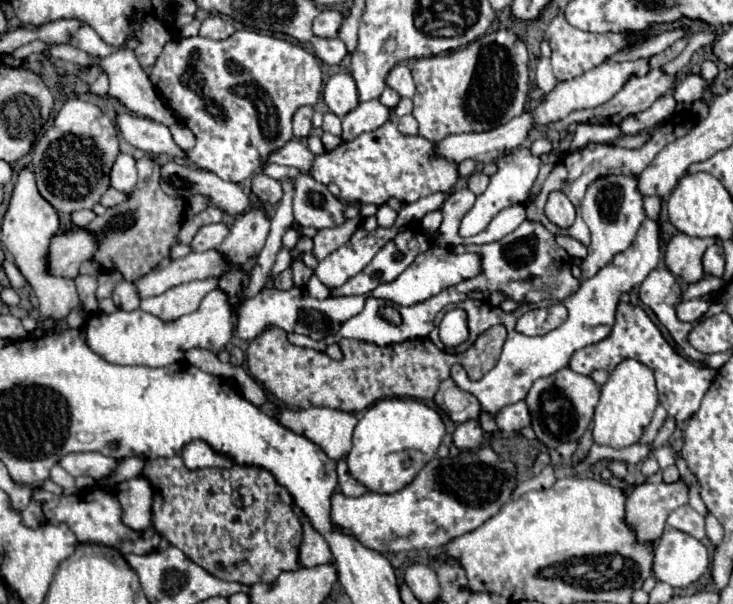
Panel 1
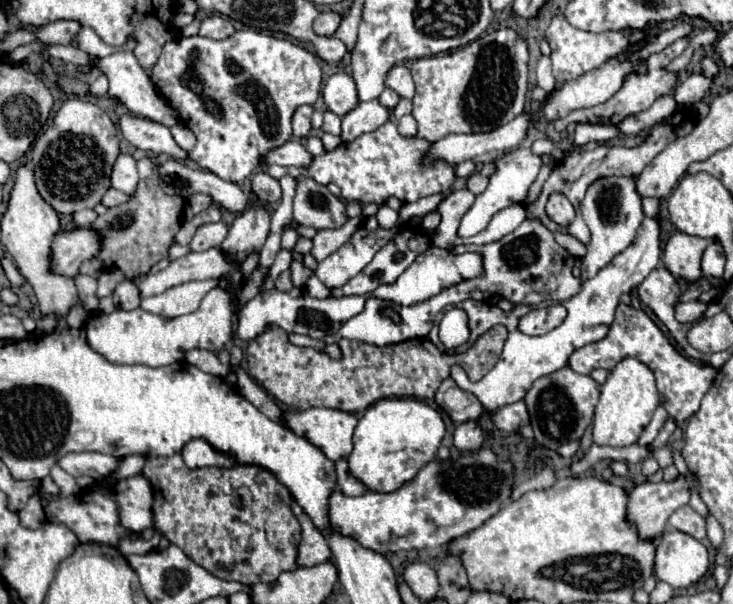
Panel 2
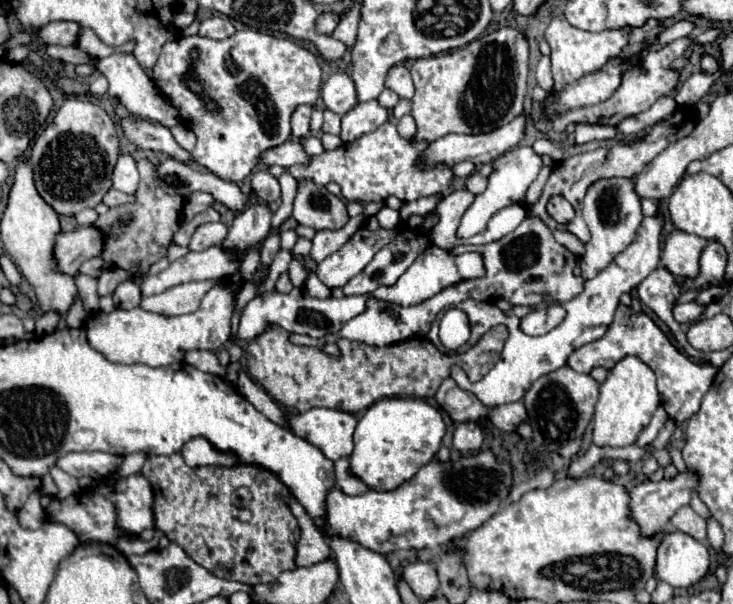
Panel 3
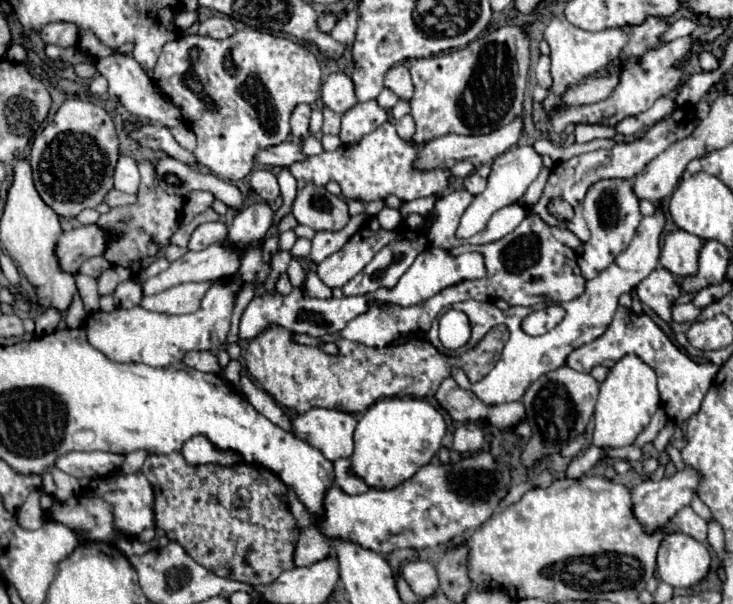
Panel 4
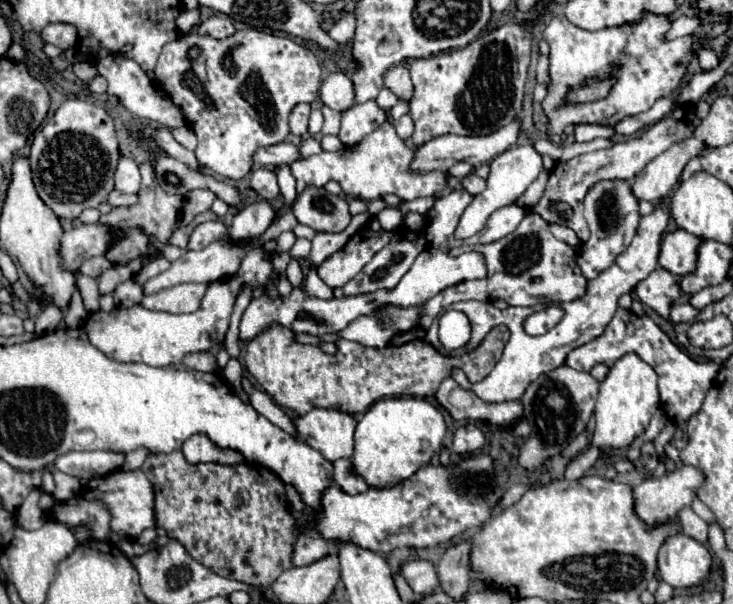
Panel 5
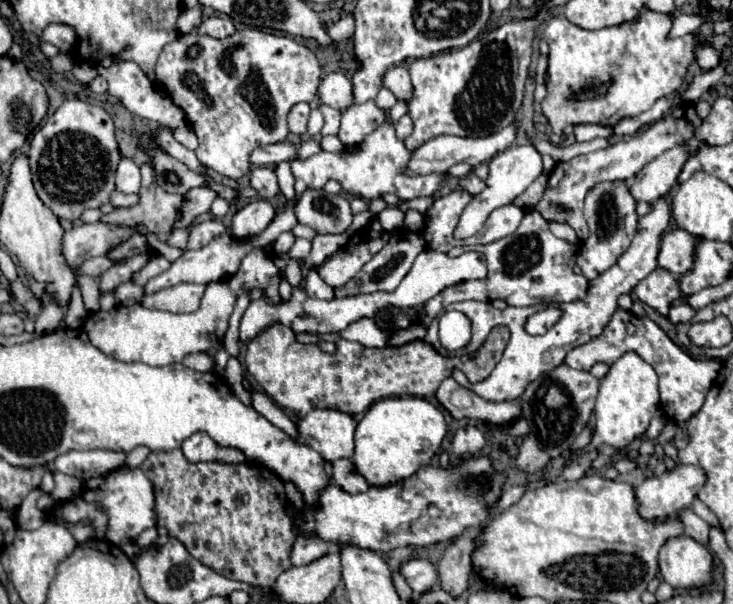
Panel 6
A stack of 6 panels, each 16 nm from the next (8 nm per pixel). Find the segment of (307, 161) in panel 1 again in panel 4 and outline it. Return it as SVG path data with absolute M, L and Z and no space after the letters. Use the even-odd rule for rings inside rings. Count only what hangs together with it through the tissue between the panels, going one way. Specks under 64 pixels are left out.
M284 142L280 146L266 148L256 156L256 168L270 168L270 166L292 166L296 162L304 162L306 154L298 142Z

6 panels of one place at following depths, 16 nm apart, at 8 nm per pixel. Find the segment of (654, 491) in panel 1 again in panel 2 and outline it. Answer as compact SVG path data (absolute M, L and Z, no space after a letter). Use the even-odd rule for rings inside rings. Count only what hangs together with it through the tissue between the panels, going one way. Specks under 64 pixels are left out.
M680 476L678 480L674 482L660 482L660 484L652 484L652 482L642 482L638 486L634 486L634 490L630 492L630 498L628 498L628 522L632 522L638 530L638 536L640 540L656 540L658 536L662 536L662 532L666 530L666 522L668 522L668 516L688 504L690 500L690 488L692 488L692 482L686 480L684 476Z

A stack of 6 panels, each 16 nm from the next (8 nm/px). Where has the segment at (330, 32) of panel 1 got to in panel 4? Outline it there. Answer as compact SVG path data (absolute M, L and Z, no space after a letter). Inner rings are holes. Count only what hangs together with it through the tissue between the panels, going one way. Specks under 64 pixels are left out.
M320 14L320 18L318 18L318 30L324 32L324 34L330 34L332 28L336 26L336 22L338 22L338 18L334 14Z

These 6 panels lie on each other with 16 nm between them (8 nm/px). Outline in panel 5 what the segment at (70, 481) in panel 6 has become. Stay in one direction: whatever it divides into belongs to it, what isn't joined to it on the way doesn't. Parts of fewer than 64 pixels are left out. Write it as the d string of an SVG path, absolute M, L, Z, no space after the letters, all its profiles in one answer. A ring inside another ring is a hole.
M52 468L50 472L52 472L54 482L56 482L56 490L52 494L52 498L56 502L64 502L64 500L68 500L72 496L80 496L82 494L82 486L80 486L80 480L78 478L68 476L68 474L64 474L64 472L56 470L56 468Z

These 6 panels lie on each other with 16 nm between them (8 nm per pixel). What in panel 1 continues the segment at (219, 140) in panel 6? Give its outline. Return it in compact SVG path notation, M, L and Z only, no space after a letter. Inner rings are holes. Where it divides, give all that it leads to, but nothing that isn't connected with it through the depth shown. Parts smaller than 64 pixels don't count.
M250 28L234 32L228 40L208 40L208 38L202 38L202 36L170 40L164 46L162 54L158 56L156 64L150 68L150 80L156 86L156 90L162 94L162 98L166 98L166 104L176 112L178 120L182 124L186 124L194 132L194 136L196 136L196 146L186 152L186 158L196 168L214 172L216 176L220 176L222 180L228 180L228 182L244 182L246 178L250 178L252 174L256 174L256 168L262 168L266 164L268 156L272 152L276 152L276 148L282 148L292 138L292 116L294 116L294 112L300 106L314 106L316 100L322 94L322 70L320 70L320 64L318 64L318 60L316 60L314 54L308 54L304 48L300 48L296 44L290 44L290 42L278 40L278 38L272 38L272 36L252 31Z

